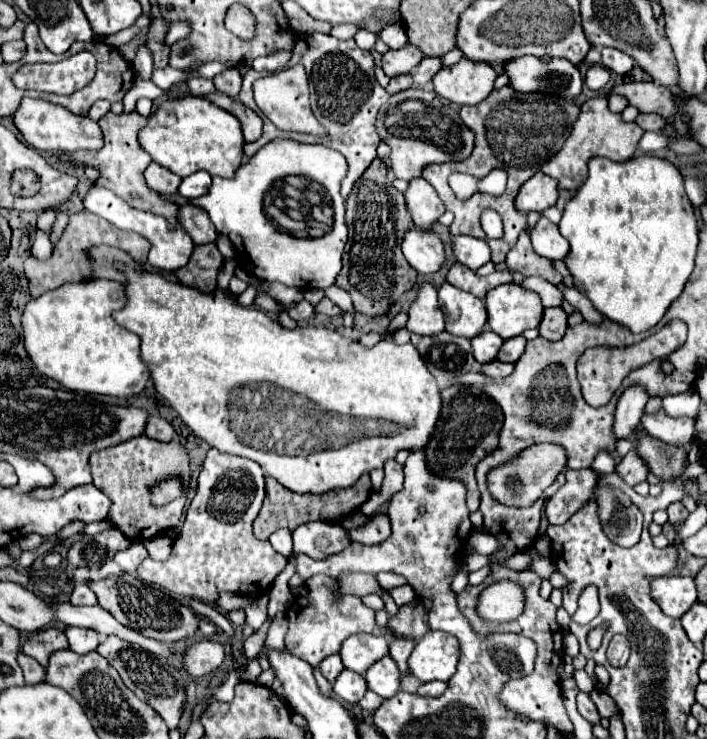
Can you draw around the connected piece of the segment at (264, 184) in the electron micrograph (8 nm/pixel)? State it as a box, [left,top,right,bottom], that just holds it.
[190,139,348,289]

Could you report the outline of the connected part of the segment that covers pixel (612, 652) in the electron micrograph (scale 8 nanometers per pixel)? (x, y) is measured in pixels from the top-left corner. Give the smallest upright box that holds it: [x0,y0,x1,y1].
[606,635,630,667]

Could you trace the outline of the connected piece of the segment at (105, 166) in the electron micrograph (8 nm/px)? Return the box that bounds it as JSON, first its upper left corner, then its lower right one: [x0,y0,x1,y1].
[66,111,160,207]

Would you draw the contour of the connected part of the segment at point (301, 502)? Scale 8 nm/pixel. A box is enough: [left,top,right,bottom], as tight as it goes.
[254,473,370,539]

